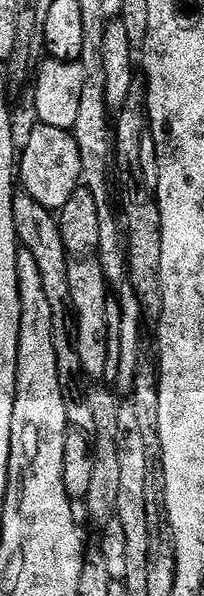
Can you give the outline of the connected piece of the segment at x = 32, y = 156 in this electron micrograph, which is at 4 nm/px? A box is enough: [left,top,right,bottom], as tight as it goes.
[19,124,81,212]

